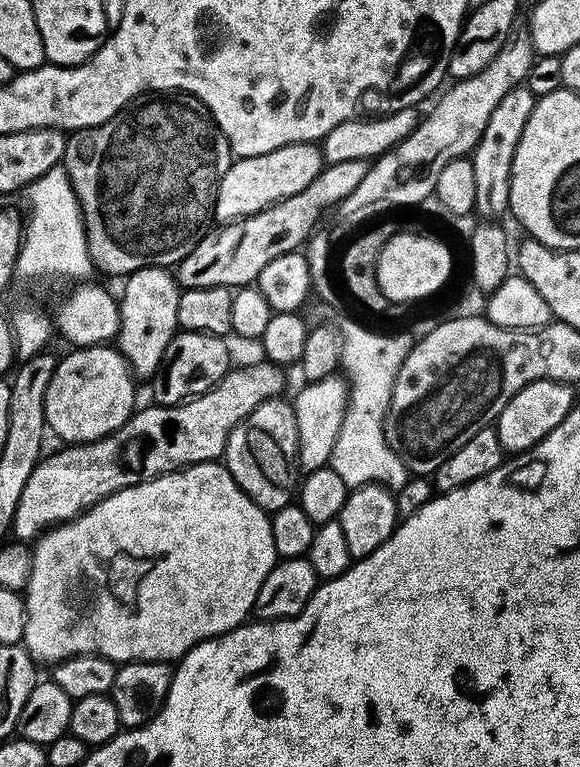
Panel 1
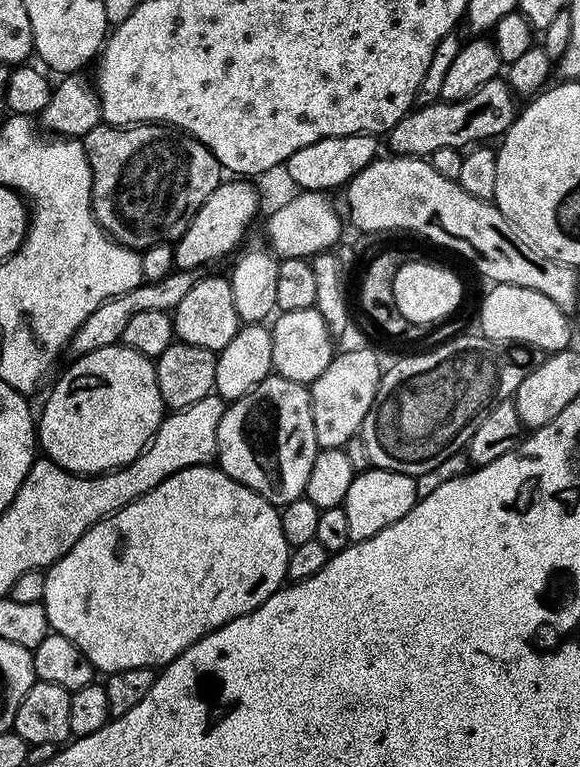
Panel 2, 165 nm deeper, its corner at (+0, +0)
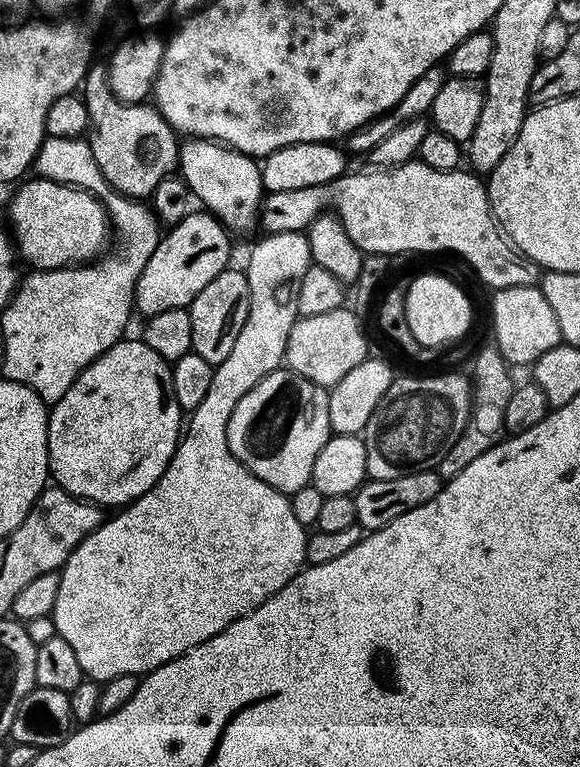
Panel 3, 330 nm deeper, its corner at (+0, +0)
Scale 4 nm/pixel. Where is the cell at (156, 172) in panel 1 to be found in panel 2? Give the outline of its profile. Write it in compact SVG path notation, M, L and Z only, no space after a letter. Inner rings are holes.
M155 123L132 126L127 132L132 141L125 148L91 145L88 161L92 167L92 212L116 243L133 250L145 250L154 247L159 240L175 241L188 229L198 211L196 203L209 187L208 172L200 160L182 165L181 176L176 180L176 196L184 204L172 204L172 188L164 181L164 175L175 166L180 156L175 142L164 133L167 131L163 127Z

